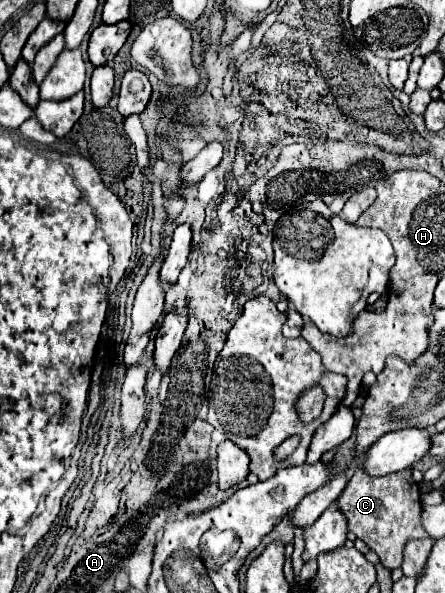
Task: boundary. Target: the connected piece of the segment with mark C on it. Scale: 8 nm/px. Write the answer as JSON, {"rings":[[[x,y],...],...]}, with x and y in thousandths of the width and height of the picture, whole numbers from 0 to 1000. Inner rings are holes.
{"rings":[[[802,789],[753,850],[780,874],[784,897],[816,911],[852,938],[852,948],[870,961],[901,954],[906,917],[915,917],[919,911],[960,907],[960,897],[946,887],[942,820],[924,809],[924,793],[834,806],[811,789]]]}

